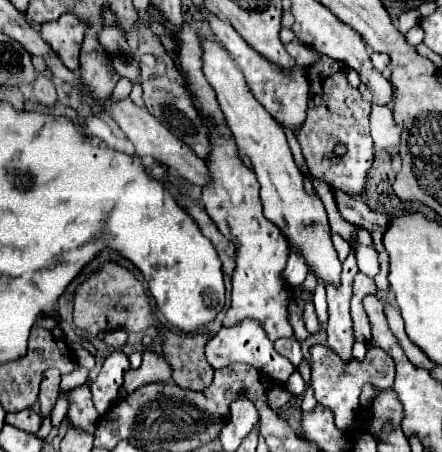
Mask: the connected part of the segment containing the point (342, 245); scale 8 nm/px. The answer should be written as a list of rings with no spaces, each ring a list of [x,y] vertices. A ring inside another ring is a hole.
[[[331,234],[331,240],[333,240],[333,246],[335,246],[337,254],[339,254],[339,260],[345,260],[347,254],[349,254],[349,248],[351,248],[349,242],[345,238],[341,238],[339,234]]]

